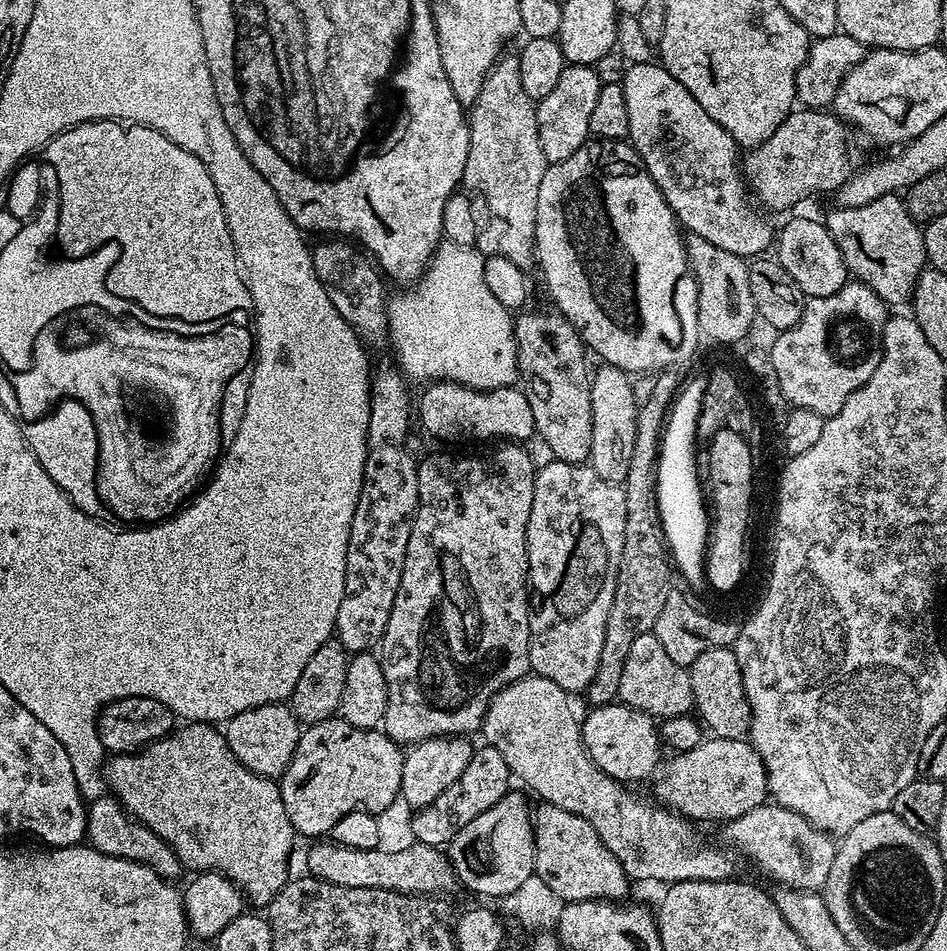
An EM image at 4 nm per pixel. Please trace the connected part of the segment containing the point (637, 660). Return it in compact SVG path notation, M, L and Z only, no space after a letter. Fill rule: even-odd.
M642 634L642 638L638 638L630 646L630 654L626 654L618 700L619 703L629 704L653 718L689 715L694 705L688 669L685 665L674 662L674 658L670 658L670 654L662 650L662 642L658 642L655 634Z

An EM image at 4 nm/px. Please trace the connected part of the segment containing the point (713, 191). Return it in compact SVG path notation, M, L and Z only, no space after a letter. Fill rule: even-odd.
M659 62L629 63L622 73L622 85L626 94L626 115L630 117L627 139L639 154L650 178L654 178L658 190L662 190L662 198L666 198L681 229L743 258L756 258L767 253L764 251L767 248L769 251L774 244L774 228L772 232L771 226L748 205L744 194L746 181L738 156L736 160L738 145L732 135L718 126L718 122L694 102L694 94L690 94L690 90L686 90L686 86L682 86L682 82L671 76Z

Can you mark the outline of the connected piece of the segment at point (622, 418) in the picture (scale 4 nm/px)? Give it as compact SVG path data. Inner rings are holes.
M601 363L600 369L591 373L592 389L590 402L594 414L594 434L590 438L590 454L587 463L602 478L611 484L623 485L630 470L630 458L634 454L634 434L636 433L637 393L632 393L629 373L613 364Z

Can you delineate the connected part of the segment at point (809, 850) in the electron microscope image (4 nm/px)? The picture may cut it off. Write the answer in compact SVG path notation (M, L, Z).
M765 802L754 810L746 810L746 814L727 821L723 828L725 838L758 871L765 872L770 879L776 880L772 882L785 888L798 888L801 892L815 892L823 889L826 878L830 874L830 866L834 866L837 841L829 833L818 830L810 822L806 822L806 818L802 818L802 814L794 814L794 810L784 808L778 803Z

